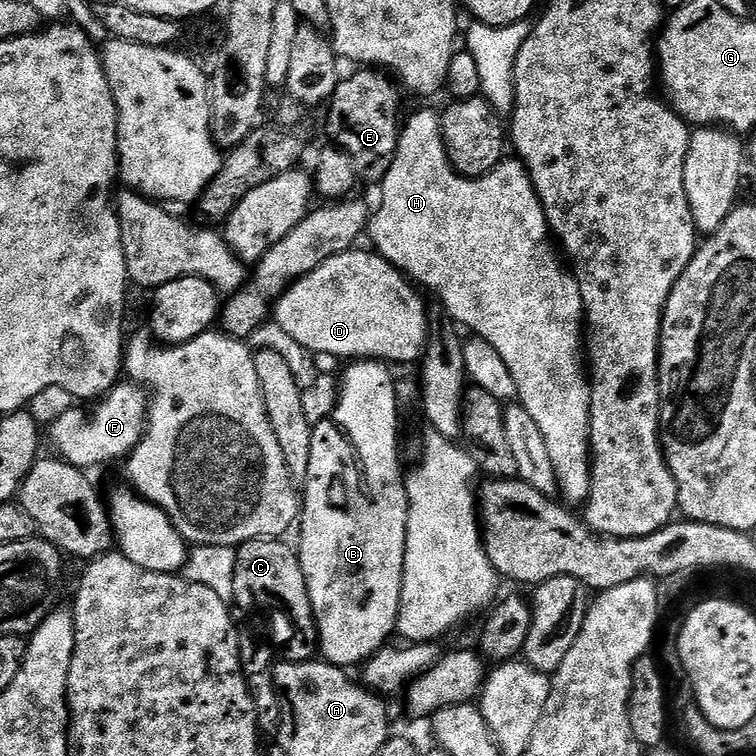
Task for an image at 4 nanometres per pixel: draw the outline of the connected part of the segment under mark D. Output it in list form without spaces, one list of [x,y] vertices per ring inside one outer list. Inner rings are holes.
[[[349,250],[334,258],[326,258],[326,262],[318,266],[318,270],[291,284],[274,305],[274,323],[312,354],[321,352],[324,356],[379,360],[392,366],[415,365],[423,361],[424,352],[428,349],[430,315],[428,316],[423,302],[420,301],[421,293],[390,261],[384,260],[375,251],[360,251]]]

